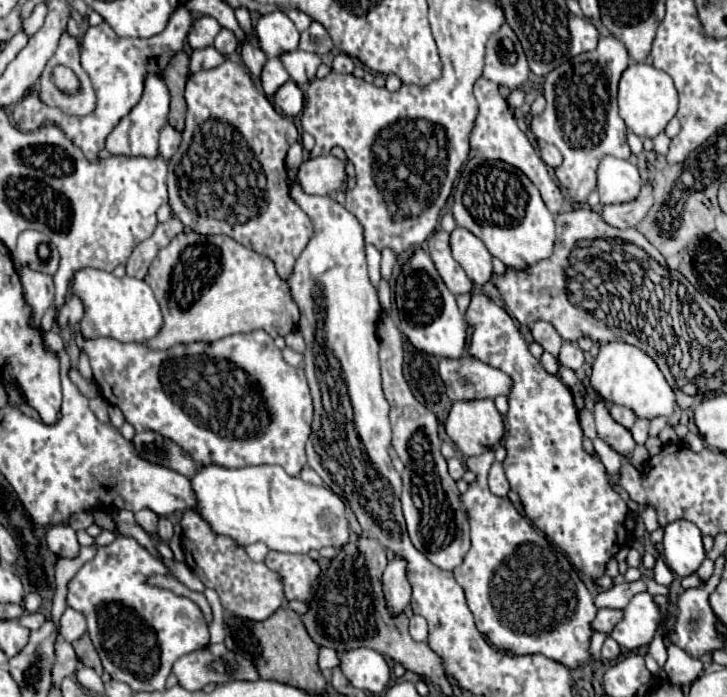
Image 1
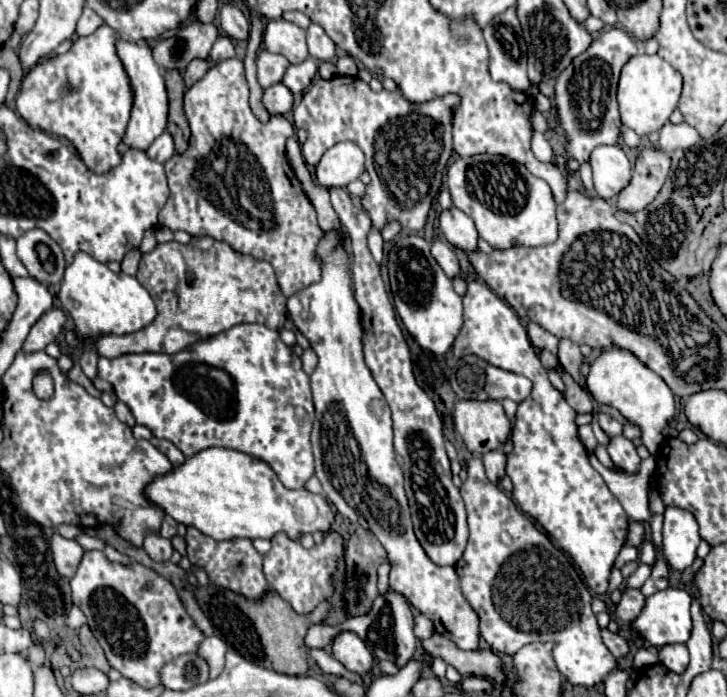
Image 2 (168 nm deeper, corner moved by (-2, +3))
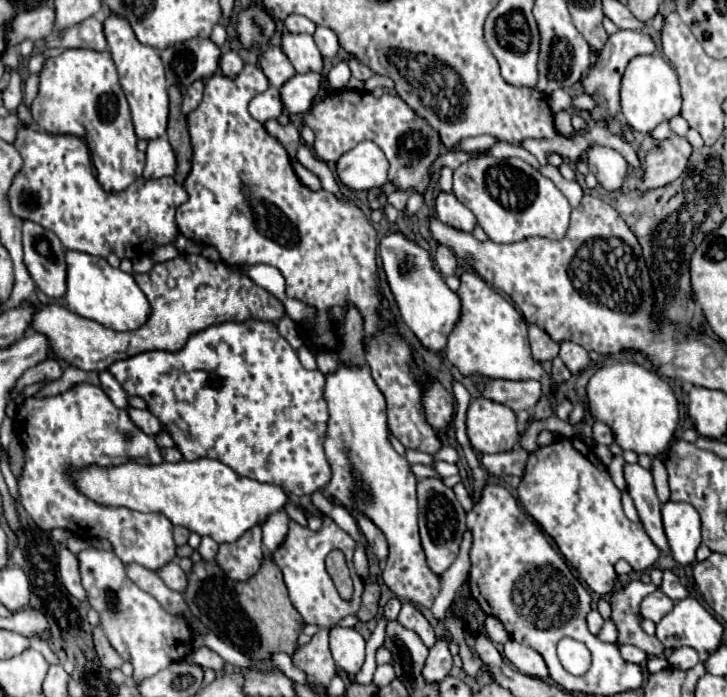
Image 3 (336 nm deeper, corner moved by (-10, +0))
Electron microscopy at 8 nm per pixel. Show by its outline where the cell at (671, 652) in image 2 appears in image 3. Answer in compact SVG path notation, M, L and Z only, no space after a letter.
M690 647L672 649L672 653L670 653L670 657L668 657L668 663L670 663L674 669L690 669L690 667L694 667L698 661L700 661L698 653L692 651Z

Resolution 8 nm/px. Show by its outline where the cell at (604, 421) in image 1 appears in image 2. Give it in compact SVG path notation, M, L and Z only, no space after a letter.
M612 436L608 446L606 446L610 458L614 460L616 466L620 466L626 474L634 474L640 466L640 456L636 452L636 446L632 444L632 440L628 440L626 436Z

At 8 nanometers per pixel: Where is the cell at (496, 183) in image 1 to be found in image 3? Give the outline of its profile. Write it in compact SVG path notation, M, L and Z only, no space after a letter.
M518 157L470 159L454 169L452 193L474 213L478 225L496 243L514 243L532 235L562 239L568 229L570 203L538 169Z

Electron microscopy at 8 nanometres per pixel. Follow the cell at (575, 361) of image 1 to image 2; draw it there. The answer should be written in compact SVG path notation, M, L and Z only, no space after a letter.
M560 340L560 346L558 346L558 360L562 362L564 370L576 378L578 372L580 372L580 364L584 360L578 344L574 344L572 340Z

